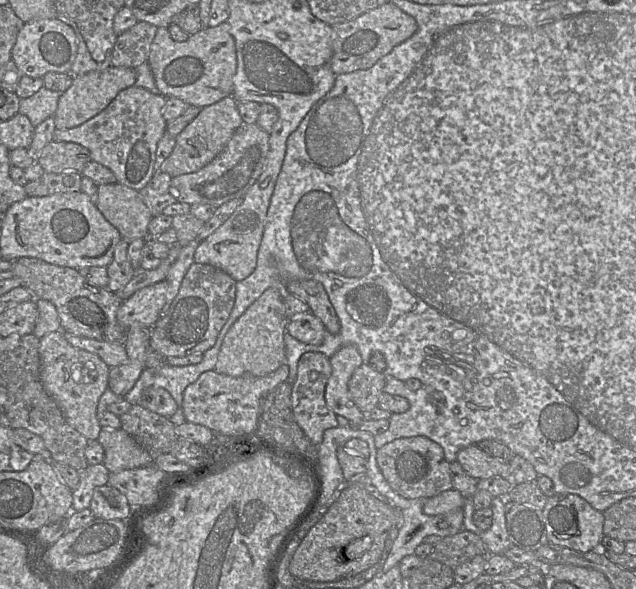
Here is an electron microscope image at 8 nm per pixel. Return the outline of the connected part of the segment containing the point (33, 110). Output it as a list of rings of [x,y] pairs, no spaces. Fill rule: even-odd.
[[[43,86],[32,96],[20,99],[19,113],[25,115],[36,127],[48,117],[54,116],[61,93]]]

